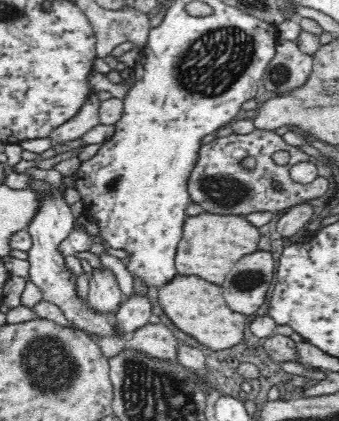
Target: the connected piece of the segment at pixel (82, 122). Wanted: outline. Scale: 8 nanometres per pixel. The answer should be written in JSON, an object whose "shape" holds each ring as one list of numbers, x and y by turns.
{"shape":[[95,93,82,105,82,109,78,111,70,121,66,121,50,131,48,139,52,144,65,143,82,137,84,133,88,133,90,129,94,129,99,123,99,108,101,101,98,100]]}

